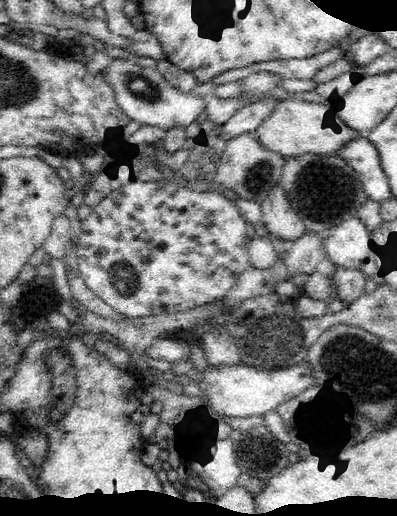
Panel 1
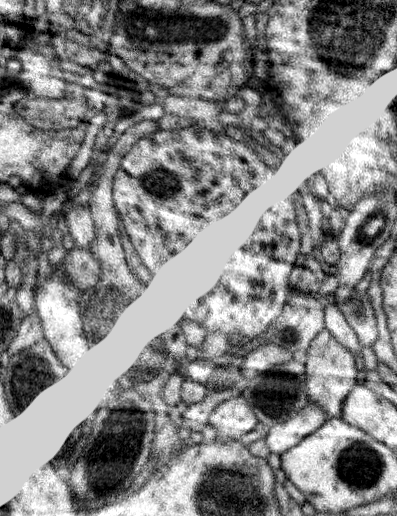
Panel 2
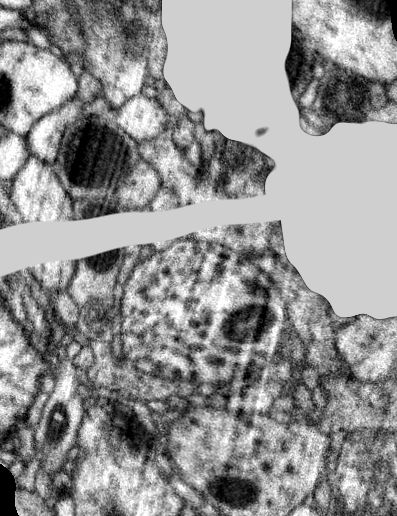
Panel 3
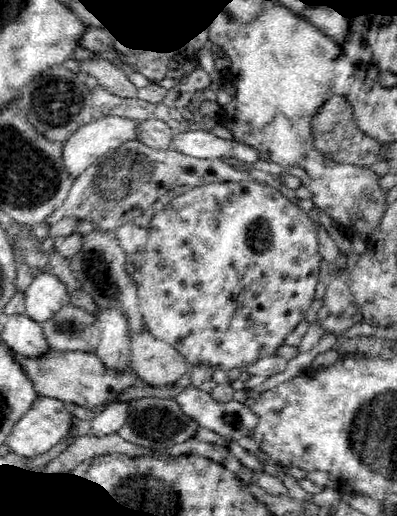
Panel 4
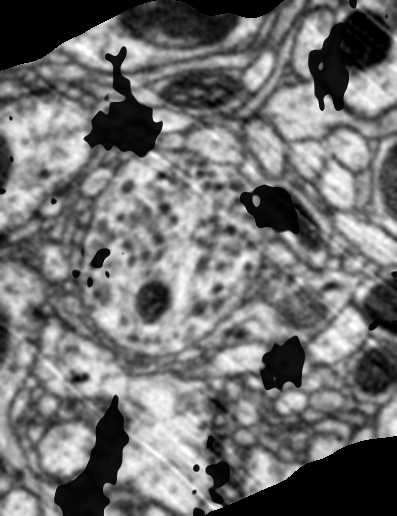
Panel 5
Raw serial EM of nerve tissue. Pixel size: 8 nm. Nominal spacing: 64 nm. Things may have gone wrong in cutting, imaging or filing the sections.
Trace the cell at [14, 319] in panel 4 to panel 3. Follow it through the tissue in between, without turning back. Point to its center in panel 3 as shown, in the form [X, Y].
[43, 139]

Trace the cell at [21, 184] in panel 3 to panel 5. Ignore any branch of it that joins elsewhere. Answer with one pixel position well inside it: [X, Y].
[308, 109]

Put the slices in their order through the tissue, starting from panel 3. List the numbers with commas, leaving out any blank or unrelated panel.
3, 1, 2, 4, 5

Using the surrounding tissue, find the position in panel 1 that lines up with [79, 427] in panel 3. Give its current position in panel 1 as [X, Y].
[110, 100]

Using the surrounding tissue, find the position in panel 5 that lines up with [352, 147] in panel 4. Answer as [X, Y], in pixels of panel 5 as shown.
[88, 408]

